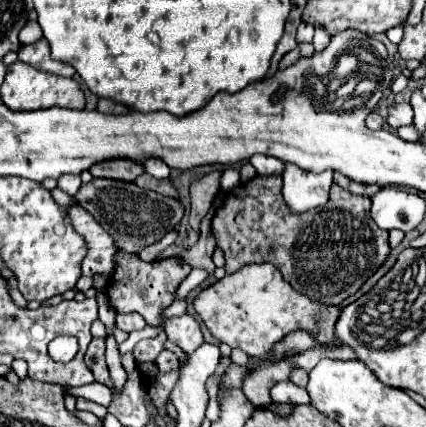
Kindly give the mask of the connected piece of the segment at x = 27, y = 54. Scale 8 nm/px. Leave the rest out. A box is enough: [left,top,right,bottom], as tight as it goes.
[18,39,74,77]

